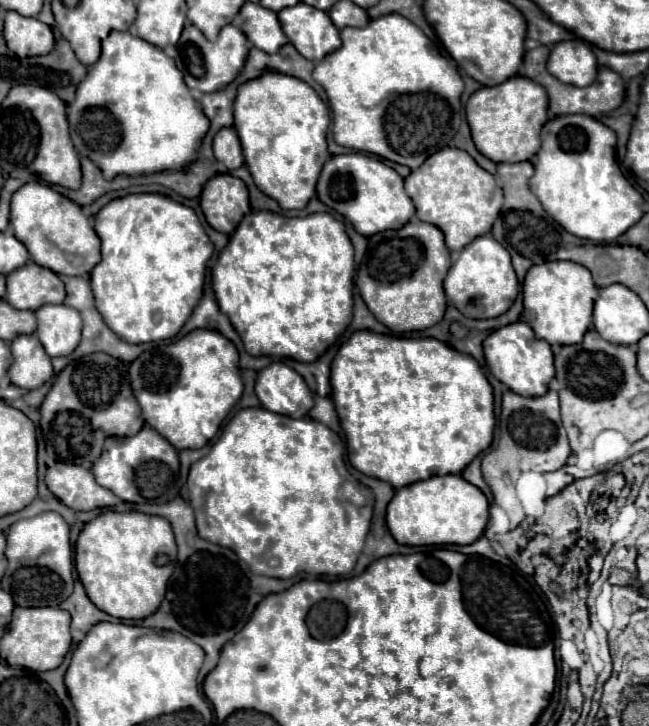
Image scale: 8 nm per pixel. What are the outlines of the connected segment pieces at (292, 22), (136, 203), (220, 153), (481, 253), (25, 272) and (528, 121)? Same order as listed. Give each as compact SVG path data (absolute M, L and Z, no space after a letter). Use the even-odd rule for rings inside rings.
M298 3L290 9L282 9L278 19L288 41L308 61L320 61L326 57L326 53L332 53L340 47L338 29L326 11Z
M136 193L112 199L94 217L94 231L102 241L102 259L90 273L90 283L104 323L128 343L172 339L184 327L202 297L206 261L214 245L202 229L194 209L158 193Z
M232 127L220 129L212 141L212 151L218 161L222 161L228 169L238 169L244 165L242 147L236 131Z
M490 235L476 237L462 249L458 261L448 271L444 291L448 303L454 305L464 317L492 319L506 313L518 295L518 279L512 269L510 253L506 253L506 249L498 245L498 241L494 241Z
M34 261L14 269L14 273L6 275L6 289L8 289L8 303L14 309L28 309L36 311L48 303L62 303L66 293L60 277L40 267Z
M512 77L496 87L480 87L466 103L466 119L476 149L494 163L520 163L540 149L540 131L548 121L548 97L528 77Z

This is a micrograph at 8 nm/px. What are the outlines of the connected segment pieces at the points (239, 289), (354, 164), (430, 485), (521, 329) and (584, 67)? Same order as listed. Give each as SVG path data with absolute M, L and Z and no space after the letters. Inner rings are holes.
M252 211L240 221L212 267L212 289L220 311L230 317L246 351L250 355L290 357L306 363L316 361L352 321L352 279L352 243L346 235L344 223L328 213L282 217L272 211Z
M362 153L330 157L320 173L316 191L322 203L344 215L364 237L386 229L400 229L414 217L414 203L404 191L404 179L380 159Z
M460 475L430 477L396 491L386 511L386 525L402 545L470 545L488 521L488 499Z
M516 321L492 331L484 341L484 357L490 373L510 391L522 397L544 395L550 379L554 377L554 357L550 345L542 339L536 339L534 331L524 321Z
M572 39L560 41L552 47L546 69L562 83L586 87L596 79L598 65L590 43L582 39Z

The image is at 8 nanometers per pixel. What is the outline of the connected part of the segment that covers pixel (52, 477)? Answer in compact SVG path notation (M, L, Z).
M57 462L46 473L46 485L64 505L74 511L92 511L114 507L118 503L118 497L100 487L94 481L92 471L80 465Z

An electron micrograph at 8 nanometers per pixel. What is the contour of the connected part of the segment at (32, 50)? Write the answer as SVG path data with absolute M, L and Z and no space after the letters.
M16 11L4 15L4 39L8 49L18 57L46 55L54 47L54 35L46 23L22 17Z

